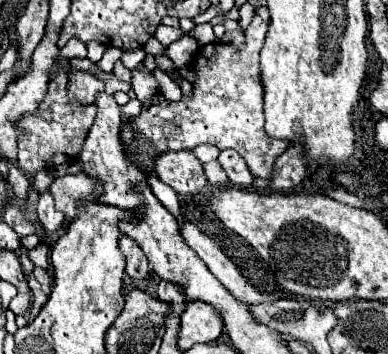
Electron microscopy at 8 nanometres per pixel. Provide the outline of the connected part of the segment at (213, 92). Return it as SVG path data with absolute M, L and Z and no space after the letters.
M253 17L251 27L245 31L245 49L237 51L235 47L229 47L225 43L209 43L201 47L193 59L195 69L195 81L193 81L193 95L183 97L181 101L167 101L161 99L159 103L151 103L145 107L137 117L125 119L119 139L123 141L123 147L127 157L131 157L131 163L147 177L155 169L155 161L167 153L167 151L181 151L181 149L195 149L201 143L215 145L217 149L235 149L247 163L253 177L269 179L273 171L273 161L289 147L287 141L271 139L263 129L263 87L259 81L259 51L263 47L263 39L267 33L267 23L261 17Z

